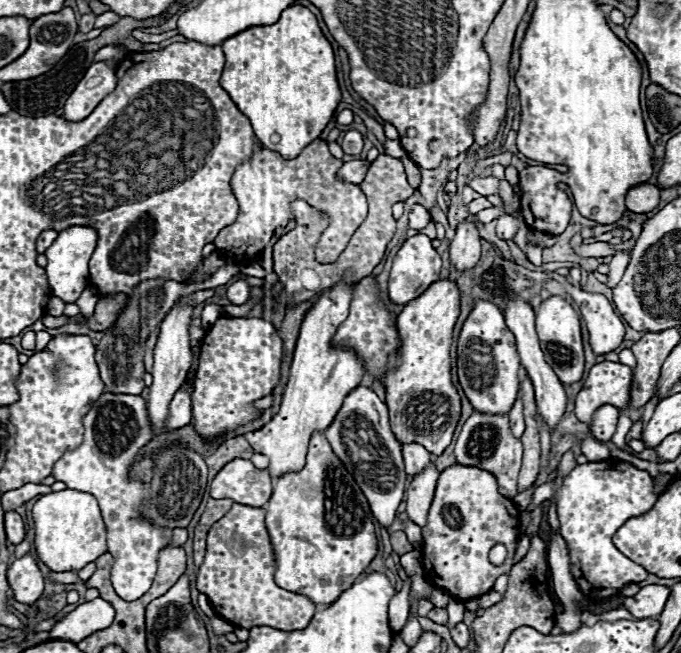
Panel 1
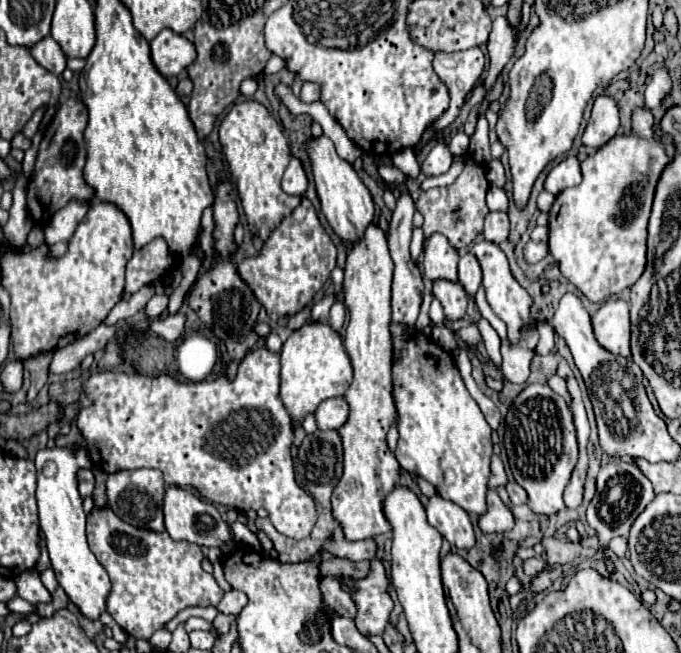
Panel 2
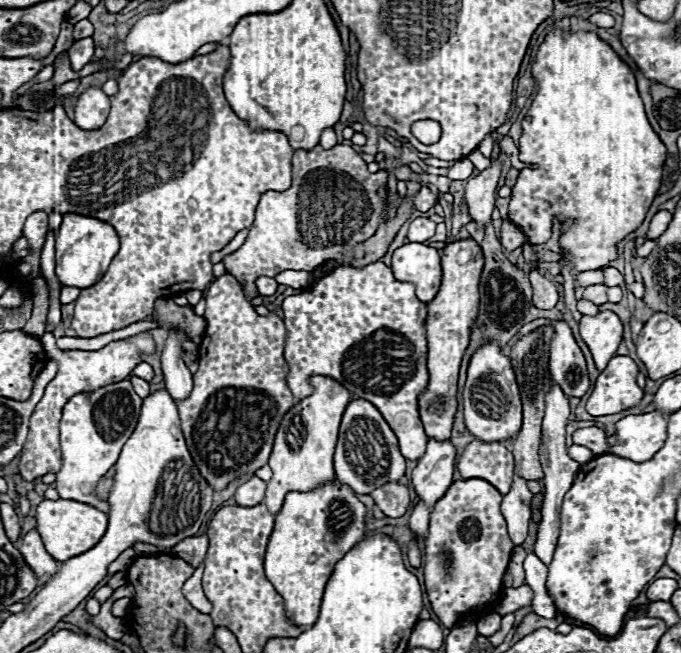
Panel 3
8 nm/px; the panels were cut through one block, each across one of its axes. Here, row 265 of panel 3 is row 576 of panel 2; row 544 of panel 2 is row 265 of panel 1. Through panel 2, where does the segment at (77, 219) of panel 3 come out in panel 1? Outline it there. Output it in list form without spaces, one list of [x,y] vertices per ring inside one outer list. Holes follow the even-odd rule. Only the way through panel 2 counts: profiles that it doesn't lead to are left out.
[[[70,226],[58,234],[54,244],[44,252],[48,258],[46,274],[54,296],[62,298],[64,302],[76,302],[76,298],[80,298],[82,290],[88,286],[88,262],[96,244],[98,232],[90,226]]]

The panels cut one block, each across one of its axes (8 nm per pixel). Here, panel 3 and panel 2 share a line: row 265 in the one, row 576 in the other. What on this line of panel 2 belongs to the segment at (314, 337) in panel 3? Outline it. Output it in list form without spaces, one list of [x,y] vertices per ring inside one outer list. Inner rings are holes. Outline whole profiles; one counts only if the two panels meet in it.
[[[374,558],[370,576],[356,580],[356,592],[352,592],[358,608],[358,616],[354,622],[362,634],[382,634],[392,612],[392,600],[386,592],[386,586],[388,580],[384,574],[384,566],[378,558]]]

